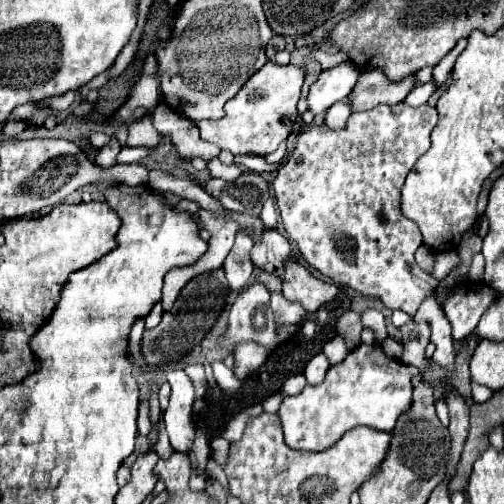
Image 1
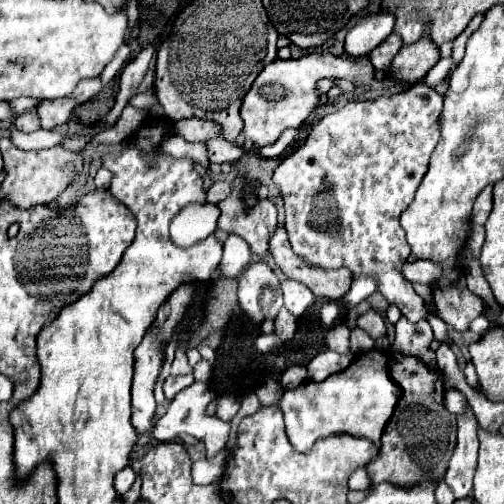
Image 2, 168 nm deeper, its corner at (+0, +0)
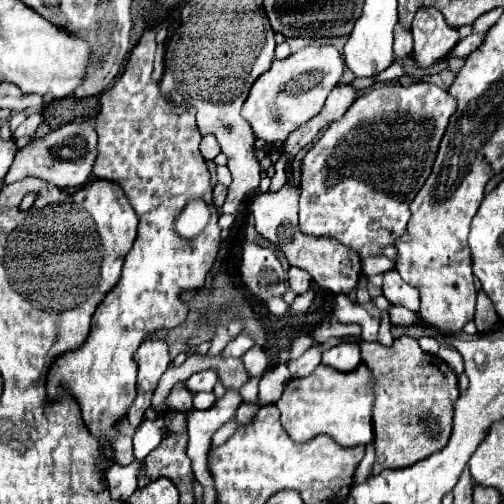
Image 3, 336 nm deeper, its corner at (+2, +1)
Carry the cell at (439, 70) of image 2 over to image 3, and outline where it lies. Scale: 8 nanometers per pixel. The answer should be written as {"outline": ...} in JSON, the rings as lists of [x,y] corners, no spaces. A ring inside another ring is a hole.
{"outline":[[[471,33],[469,37],[465,37],[457,43],[457,47],[451,51],[451,55],[453,57],[467,57],[475,49],[479,49],[479,45],[483,45],[483,41],[485,41],[483,33]]]}

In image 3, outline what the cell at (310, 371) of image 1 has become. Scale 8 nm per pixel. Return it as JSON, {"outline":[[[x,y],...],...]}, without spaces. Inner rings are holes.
{"outline":[[[339,343],[323,353],[323,365],[329,365],[341,372],[355,369],[362,362],[360,346],[357,343]]]}

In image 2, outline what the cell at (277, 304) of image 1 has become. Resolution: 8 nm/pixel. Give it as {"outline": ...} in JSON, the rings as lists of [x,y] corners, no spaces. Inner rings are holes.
{"outline":[[[285,280],[281,282],[281,290],[283,290],[283,300],[285,300],[285,308],[295,316],[301,318],[305,314],[305,310],[313,304],[315,296],[313,292],[303,286],[301,282],[293,282],[293,280]]]}

